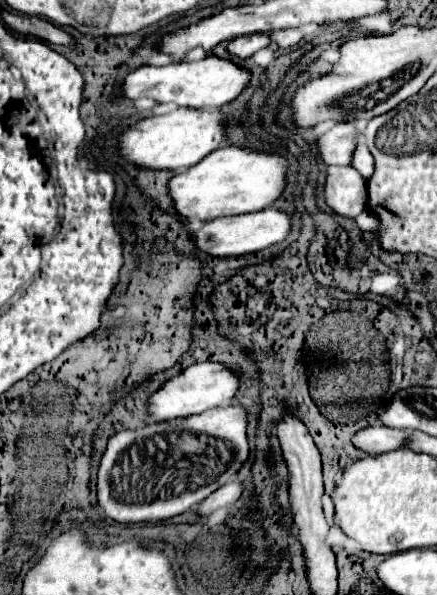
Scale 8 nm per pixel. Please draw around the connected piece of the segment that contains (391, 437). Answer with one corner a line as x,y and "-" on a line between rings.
381,424
381,426
373,426
373,428
357,432
353,436
353,444
367,454
375,454
375,452
389,452
389,450
403,448
409,436
411,436
409,430
387,428

